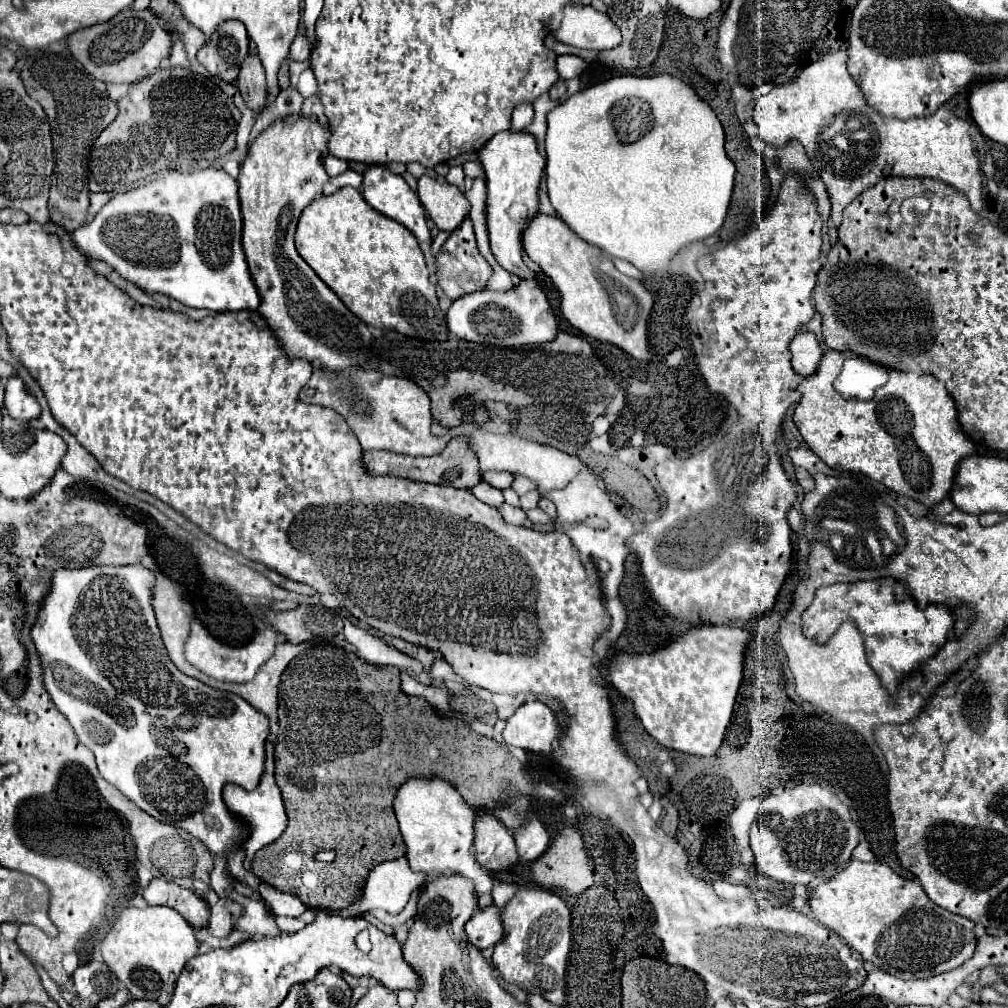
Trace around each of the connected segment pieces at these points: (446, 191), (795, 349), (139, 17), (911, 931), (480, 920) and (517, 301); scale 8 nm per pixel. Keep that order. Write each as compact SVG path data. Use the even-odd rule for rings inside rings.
M427 175L419 179L419 199L439 231L451 233L469 213L469 201L455 185Z
M799 333L791 341L789 349L791 349L791 355L793 355L791 365L793 365L795 373L801 375L801 377L815 375L815 371L819 367L819 361L823 357L823 351L821 351L819 341L815 339L815 335L813 333Z
M129 7L111 21L71 33L67 45L73 57L95 79L105 83L135 83L151 75L159 63L169 57L173 47L171 37L173 33L167 33L167 25L163 25L163 19L159 19L155 13L149 9L135 11Z
M851 859L851 863L833 879L819 883L817 887L809 887L807 901L809 901L811 913L821 925L833 929L841 939L847 941L849 947L859 951L865 961L871 961L875 967L891 975L899 975L901 979L921 979L921 977L931 977L931 975L951 971L961 963L965 963L975 951L973 921L959 917L955 913L949 913L943 907L937 907L925 895L917 879L901 879L889 865L879 861L861 863L857 859Z
M489 905L485 909L479 909L465 925L465 933L473 945L479 949L493 947L503 937L503 925L501 925L501 907Z
M519 281L515 289L505 293L483 289L459 297L457 301L453 301L453 305L447 311L447 327L453 335L457 335L463 341L487 343L497 347L545 343L545 341L553 341L557 333L555 315L537 281Z

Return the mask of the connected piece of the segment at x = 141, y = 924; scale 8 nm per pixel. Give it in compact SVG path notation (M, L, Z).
M129 907L121 911L117 923L103 939L101 953L109 969L135 999L157 999L163 991L173 993L183 965L199 953L199 941L195 929L169 907Z

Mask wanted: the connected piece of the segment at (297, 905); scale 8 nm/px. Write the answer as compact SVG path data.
M261 883L259 885L259 893L261 893L261 899L267 903L267 909L271 915L289 915L289 917L299 917L307 907L295 899L293 895L289 893L283 893L283 891L277 891L275 887L267 885L267 883Z

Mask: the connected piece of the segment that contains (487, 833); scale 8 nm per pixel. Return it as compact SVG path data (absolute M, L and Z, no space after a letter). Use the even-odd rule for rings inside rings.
M479 813L473 821L473 845L477 863L487 871L503 871L517 861L517 849L511 831L491 813Z

